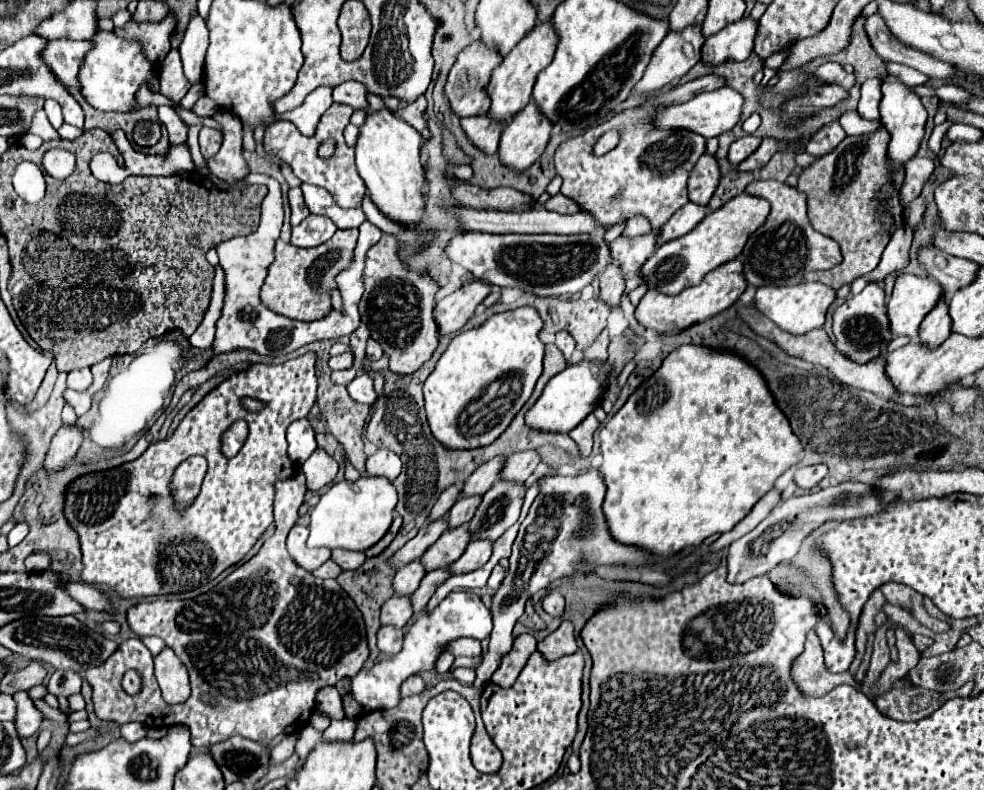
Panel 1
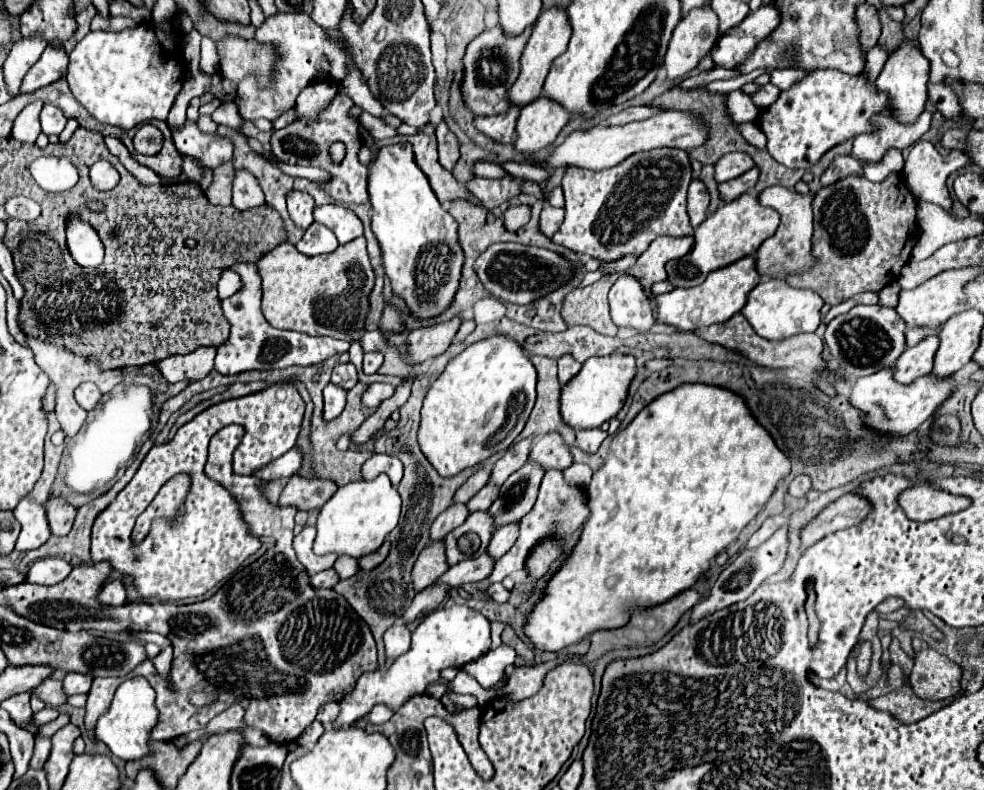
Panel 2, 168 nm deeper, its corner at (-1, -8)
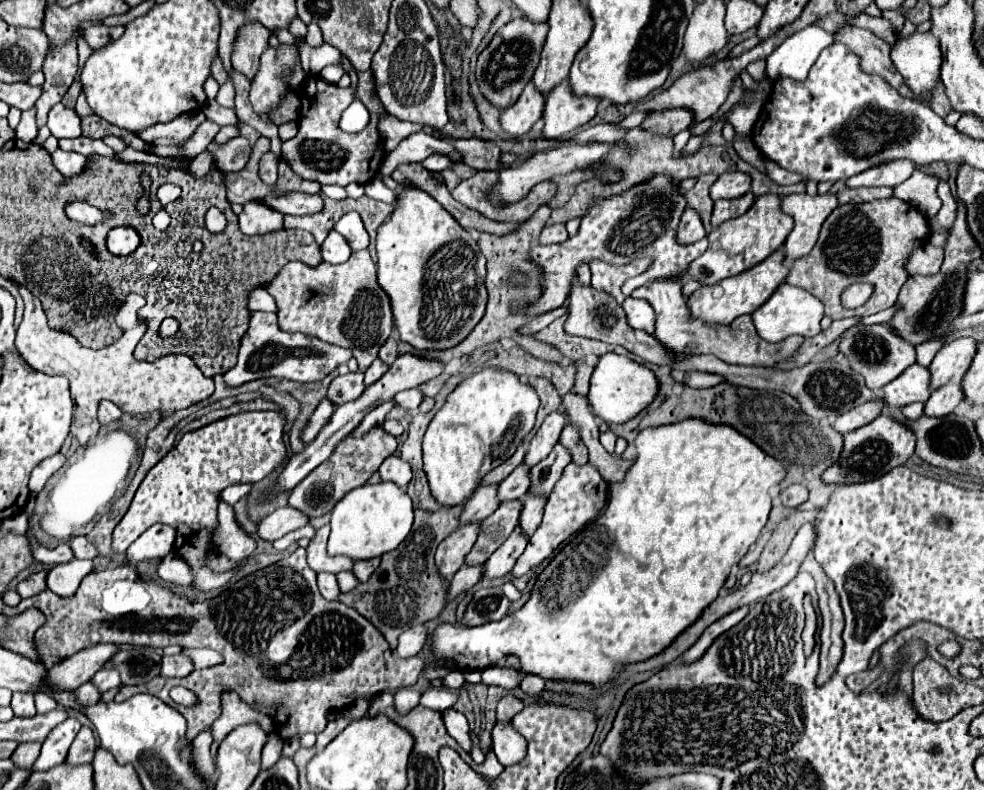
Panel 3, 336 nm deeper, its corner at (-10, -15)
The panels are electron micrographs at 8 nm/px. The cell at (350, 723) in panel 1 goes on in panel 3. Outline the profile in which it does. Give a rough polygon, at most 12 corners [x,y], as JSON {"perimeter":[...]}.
{"perimeter":[[401,688],[395,694],[399,712],[409,712],[421,700],[423,690]]}

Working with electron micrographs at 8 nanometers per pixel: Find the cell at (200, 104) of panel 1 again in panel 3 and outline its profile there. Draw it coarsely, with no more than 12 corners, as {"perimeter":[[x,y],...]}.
{"perimeter":[[321,185],[320,194],[334,200],[347,198],[345,189],[337,185]]}

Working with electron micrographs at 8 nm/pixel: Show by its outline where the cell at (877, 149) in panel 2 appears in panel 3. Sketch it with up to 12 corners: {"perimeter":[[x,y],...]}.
{"perimeter":[[895,160],[849,178],[847,188],[897,186],[915,170],[909,160]]}

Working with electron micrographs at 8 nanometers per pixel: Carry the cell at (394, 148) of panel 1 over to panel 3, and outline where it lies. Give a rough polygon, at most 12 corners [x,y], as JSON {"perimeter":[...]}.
{"perimeter":[[399,188],[377,282],[415,350],[463,342],[485,258],[431,196]]}

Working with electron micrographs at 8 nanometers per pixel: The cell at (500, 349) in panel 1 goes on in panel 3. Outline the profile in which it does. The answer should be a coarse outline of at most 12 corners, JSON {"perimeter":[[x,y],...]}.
{"perimeter":[[505,370],[463,380],[431,420],[423,462],[441,506],[465,504],[535,424]]}

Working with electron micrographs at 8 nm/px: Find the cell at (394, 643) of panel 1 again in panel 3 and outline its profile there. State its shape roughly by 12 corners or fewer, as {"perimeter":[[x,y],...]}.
{"perimeter":[[423,624],[399,636],[399,658],[417,656],[429,640]]}

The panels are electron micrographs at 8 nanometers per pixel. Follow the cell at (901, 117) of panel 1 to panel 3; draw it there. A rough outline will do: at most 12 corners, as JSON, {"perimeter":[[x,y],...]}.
{"perimeter":[[913,32],[891,60],[915,94],[939,80],[941,50],[931,32]]}

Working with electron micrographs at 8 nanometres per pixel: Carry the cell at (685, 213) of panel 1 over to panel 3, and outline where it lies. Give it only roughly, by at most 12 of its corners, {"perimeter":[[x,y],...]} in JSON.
{"perimeter":[[681,280],[637,288],[655,338],[675,356],[773,366],[803,342],[765,342],[749,314],[693,318]]}

